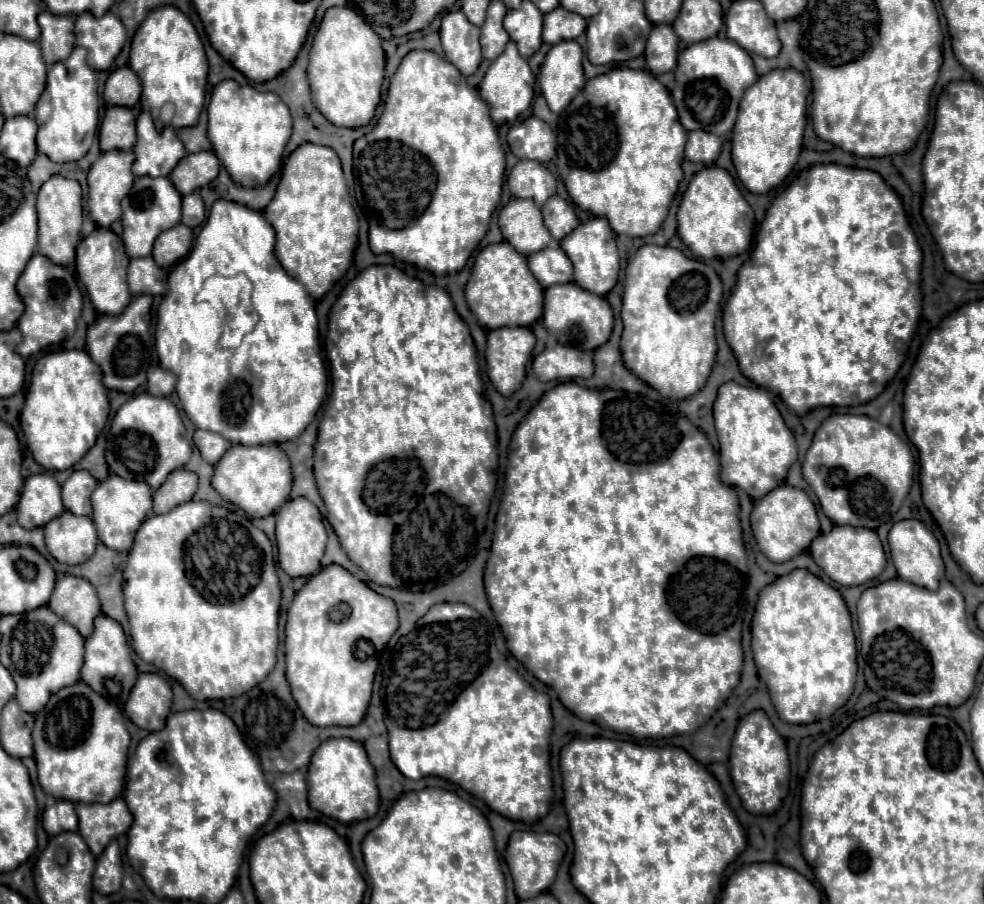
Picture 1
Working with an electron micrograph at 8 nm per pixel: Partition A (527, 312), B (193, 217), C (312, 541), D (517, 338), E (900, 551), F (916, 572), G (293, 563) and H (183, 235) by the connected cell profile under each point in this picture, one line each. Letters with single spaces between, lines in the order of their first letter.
A
B
C G
D
E F
H

